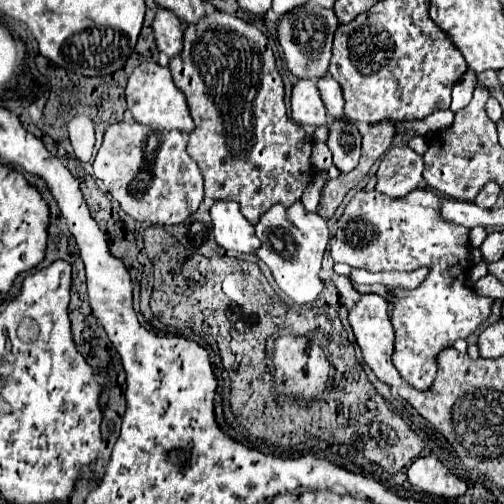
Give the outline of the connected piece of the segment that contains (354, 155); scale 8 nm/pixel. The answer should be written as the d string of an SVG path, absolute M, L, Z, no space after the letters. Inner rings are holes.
M333 119L327 123L327 147L333 153L333 165L341 173L349 173L357 167L361 155L361 133L357 125L347 119Z

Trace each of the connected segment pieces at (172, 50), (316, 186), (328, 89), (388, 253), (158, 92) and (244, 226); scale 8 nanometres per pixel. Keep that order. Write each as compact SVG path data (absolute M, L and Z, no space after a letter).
M159 9L155 19L153 19L153 37L159 47L159 51L167 53L169 57L181 53L181 39L183 39L183 29L181 21L173 11Z
M315 173L313 181L309 183L309 187L305 189L305 193L303 193L303 197L301 197L301 203L305 205L307 211L315 211L315 209L317 209L317 205L319 205L319 195L321 195L323 185L325 185L325 177L319 175L319 173Z
M327 73L325 77L317 79L317 87L319 87L319 93L321 93L321 99L327 107L327 115L333 117L333 115L343 115L343 95L341 95L341 87L339 83Z
M419 187L405 197L385 197L379 191L357 191L353 199L347 203L343 215L337 221L335 243L329 249L335 263L347 263L351 267L359 267L365 271L415 271L419 267L429 267L431 273L427 279L413 291L397 291L397 301L391 303L391 323L395 327L395 353L393 363L401 377L419 391L429 389L433 383L433 375L437 373L435 355L437 351L449 347L455 339L465 339L473 333L479 323L483 323L489 313L493 301L487 297L479 297L471 287L465 285L469 273L469 229L461 225L453 225L441 215L441 199L435 191L427 187Z
M145 61L139 67L135 67L133 73L129 75L125 97L127 97L129 111L133 113L135 121L139 121L139 123L155 125L161 129L179 129L185 133L193 131L193 127L195 127L195 123L189 115L187 103L185 103L185 95L173 83L171 71L167 67L161 67L159 63Z
M217 199L209 213L213 219L213 235L219 247L237 253L253 253L261 245L251 223L241 215L235 201Z

